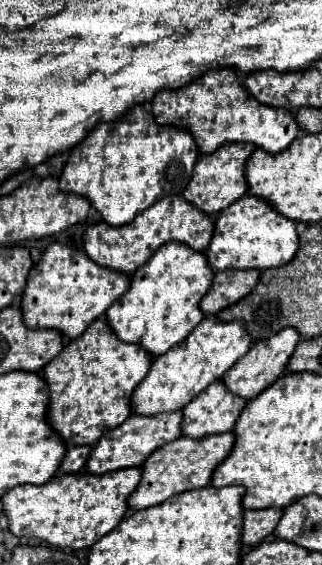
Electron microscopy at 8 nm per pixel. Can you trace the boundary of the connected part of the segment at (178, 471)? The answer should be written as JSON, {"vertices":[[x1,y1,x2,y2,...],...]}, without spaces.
{"vertices":[[223,432,223,434,213,434,213,436,201,436,201,438,181,436,175,442,157,448,151,454,151,458,145,460,145,464,141,466,143,478,137,490,131,494,129,506,135,510,141,510,141,508,149,508,153,504,165,502,167,498,179,492,209,486,215,466,219,466,231,454,233,446,235,446,235,434]]}

